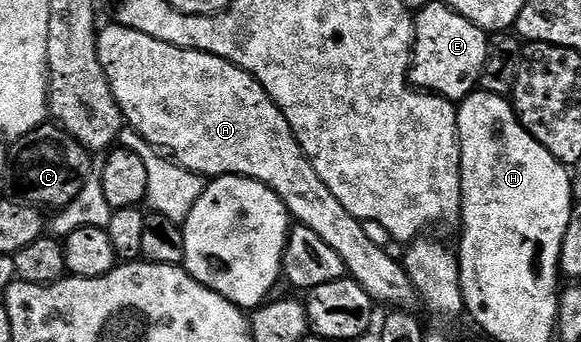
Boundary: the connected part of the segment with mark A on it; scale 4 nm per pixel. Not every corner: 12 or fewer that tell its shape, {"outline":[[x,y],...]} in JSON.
{"outline":[[109,23],[127,128],[205,179],[269,185],[373,302],[403,264],[318,179],[286,115],[218,55]]}

